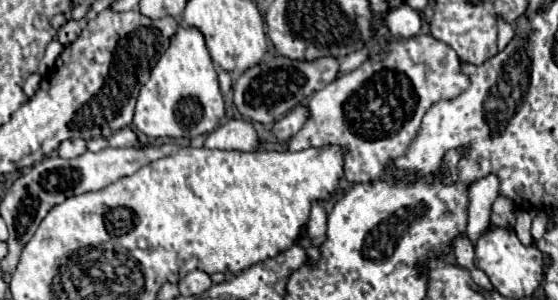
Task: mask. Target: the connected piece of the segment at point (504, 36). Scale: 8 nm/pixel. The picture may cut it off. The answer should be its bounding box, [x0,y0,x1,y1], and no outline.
[497,19,515,49]

